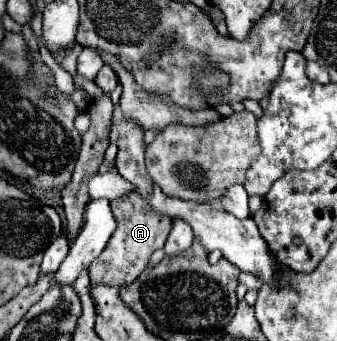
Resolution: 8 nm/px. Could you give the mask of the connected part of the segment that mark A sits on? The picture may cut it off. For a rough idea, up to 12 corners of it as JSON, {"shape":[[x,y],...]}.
{"shape":[[138,192],[110,204],[118,228],[90,264],[92,284],[126,286],[164,248],[168,216]]}

